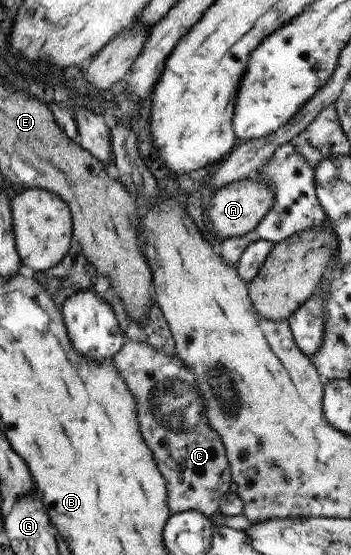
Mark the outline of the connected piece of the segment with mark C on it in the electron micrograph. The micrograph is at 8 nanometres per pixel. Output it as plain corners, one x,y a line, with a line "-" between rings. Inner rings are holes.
125,340
113,355
113,365
135,401
139,433
166,481
170,513
195,510
210,516
218,511
231,475
221,439
205,422
195,375
175,354
165,355
141,341

